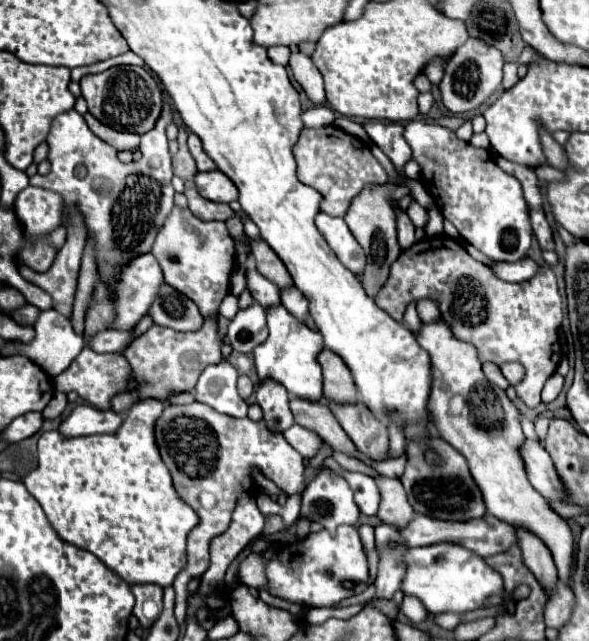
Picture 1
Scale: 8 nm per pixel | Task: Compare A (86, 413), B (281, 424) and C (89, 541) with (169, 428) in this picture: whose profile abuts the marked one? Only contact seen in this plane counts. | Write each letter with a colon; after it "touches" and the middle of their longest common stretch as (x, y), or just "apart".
A: apart
B: touches (269, 429)
C: touches (175, 492)

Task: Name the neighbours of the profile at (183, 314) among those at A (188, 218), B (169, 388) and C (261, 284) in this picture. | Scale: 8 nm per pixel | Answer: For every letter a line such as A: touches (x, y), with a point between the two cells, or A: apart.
A: touches (186, 296)
B: touches (180, 330)
C: apart

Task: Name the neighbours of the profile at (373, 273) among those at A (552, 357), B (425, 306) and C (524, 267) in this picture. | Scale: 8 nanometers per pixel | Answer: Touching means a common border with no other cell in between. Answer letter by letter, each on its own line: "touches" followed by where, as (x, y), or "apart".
A: touches (388, 275)
B: apart
C: apart

